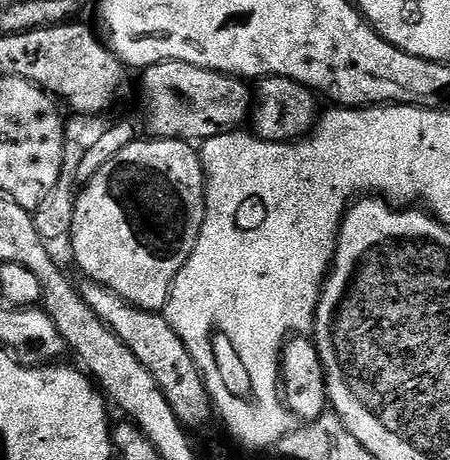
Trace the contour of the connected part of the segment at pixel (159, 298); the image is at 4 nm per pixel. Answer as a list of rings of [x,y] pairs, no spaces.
[[[137,139],[130,145],[124,147],[118,155],[101,167],[100,171],[86,184],[81,186],[75,203],[75,213],[72,219],[72,227],[68,236],[68,244],[74,248],[74,261],[82,268],[83,278],[95,281],[97,285],[103,285],[110,289],[120,299],[124,299],[129,305],[137,309],[148,309],[151,311],[162,311],[166,308],[166,300],[170,298],[170,288],[176,279],[176,275],[184,267],[188,255],[196,247],[196,239],[200,239],[200,231],[206,214],[206,172],[202,170],[202,158],[199,150],[189,141],[163,141],[161,139]]]

